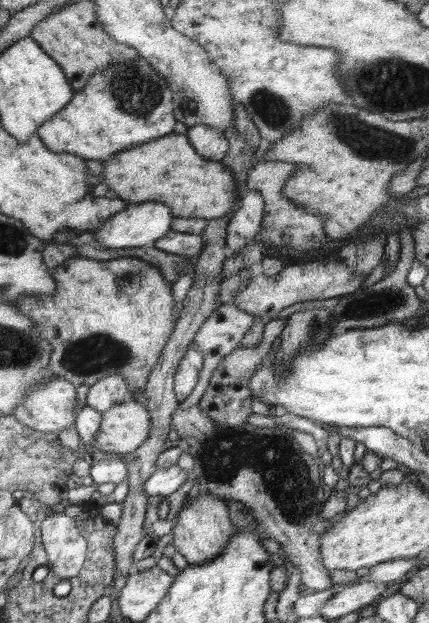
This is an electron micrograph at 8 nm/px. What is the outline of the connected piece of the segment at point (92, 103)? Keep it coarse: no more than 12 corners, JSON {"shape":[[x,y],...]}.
{"shape":[[144,59],[92,73],[40,125],[102,160],[166,137],[175,94]]}

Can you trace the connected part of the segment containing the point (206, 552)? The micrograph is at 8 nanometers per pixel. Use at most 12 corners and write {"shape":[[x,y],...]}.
{"shape":[[186,498],[172,545],[190,565],[220,557],[236,529],[225,500]]}

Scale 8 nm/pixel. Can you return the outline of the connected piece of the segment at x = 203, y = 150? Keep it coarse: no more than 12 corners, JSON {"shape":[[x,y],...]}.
{"shape":[[204,123],[186,136],[204,159],[221,162],[225,134]]}

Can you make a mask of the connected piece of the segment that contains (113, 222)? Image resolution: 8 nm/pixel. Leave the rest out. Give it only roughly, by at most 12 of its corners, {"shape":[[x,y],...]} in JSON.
{"shape":[[128,203],[93,234],[108,248],[150,248],[170,233],[163,203]]}

